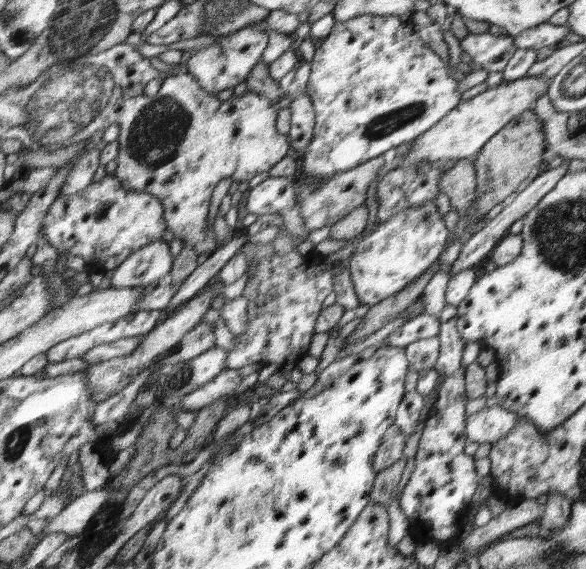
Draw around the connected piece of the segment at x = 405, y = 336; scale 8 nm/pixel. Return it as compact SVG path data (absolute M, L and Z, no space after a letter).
M424 312L423 314L420 314L418 318L408 320L401 328L394 331L385 342L383 342L383 347L405 348L417 340L438 337L439 332L440 320L431 314Z

